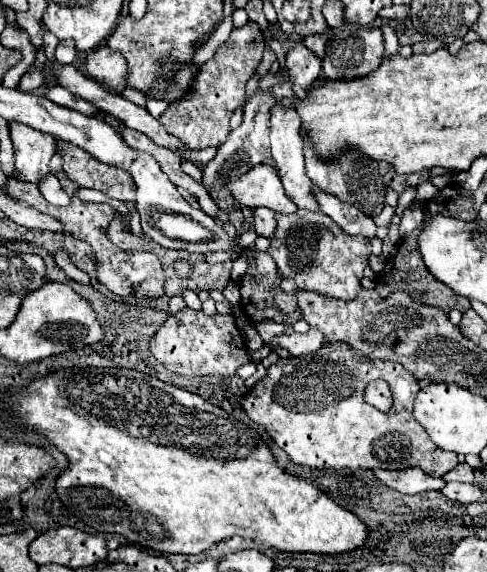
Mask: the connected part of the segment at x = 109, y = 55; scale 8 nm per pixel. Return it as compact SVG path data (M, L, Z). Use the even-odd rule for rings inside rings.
M100 45L98 49L90 51L84 61L84 73L98 81L108 85L110 89L124 89L126 87L126 59L122 53Z

